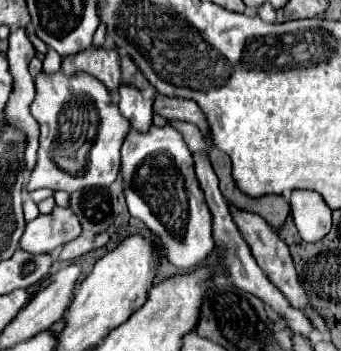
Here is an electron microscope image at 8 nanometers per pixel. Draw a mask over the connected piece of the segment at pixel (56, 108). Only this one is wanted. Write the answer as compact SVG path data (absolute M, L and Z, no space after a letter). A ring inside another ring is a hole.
M39 73L35 77L37 95L31 105L31 115L37 119L41 135L39 135L39 151L37 151L37 163L31 171L27 191L35 191L41 187L49 187L53 191L81 191L87 187L109 187L119 173L119 149L123 139L129 133L127 119L119 115L119 109L115 103L111 103L111 95L107 95L107 89L103 83L91 79L91 75L75 75L75 79L67 79L67 75L53 73L45 75Z

